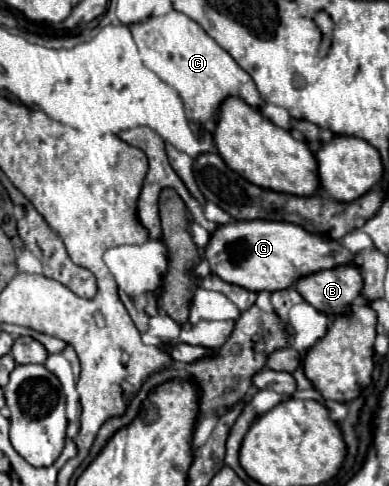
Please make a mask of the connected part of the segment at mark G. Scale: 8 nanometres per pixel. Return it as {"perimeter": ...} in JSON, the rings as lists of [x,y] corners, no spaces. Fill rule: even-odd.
{"perimeter":[[[255,219],[217,227],[205,249],[205,259],[209,261],[213,273],[223,281],[247,291],[273,293],[291,287],[297,279],[301,279],[301,275],[313,275],[313,271],[337,267],[337,263],[353,263],[355,257],[351,251],[345,251],[339,241],[325,239],[325,235],[313,235],[295,223]]]}

